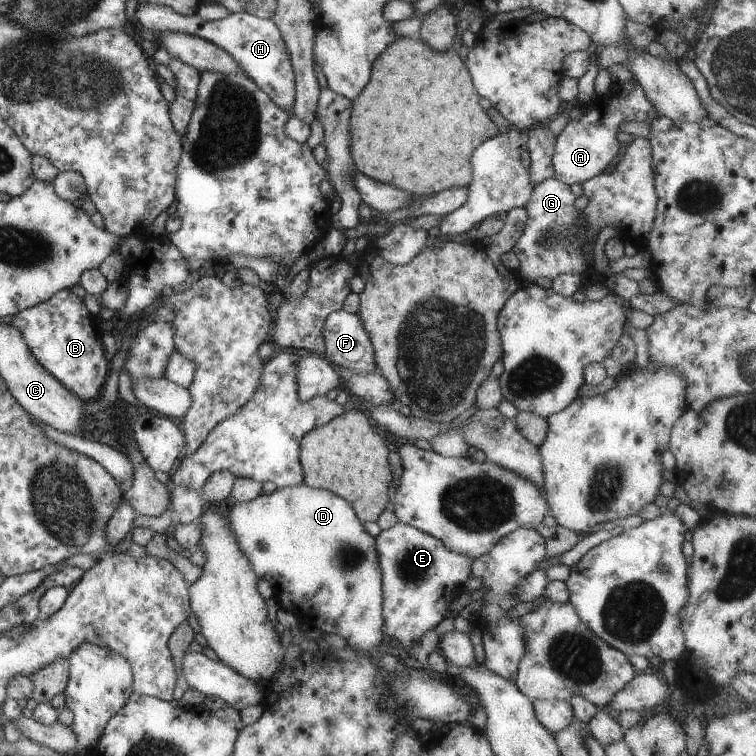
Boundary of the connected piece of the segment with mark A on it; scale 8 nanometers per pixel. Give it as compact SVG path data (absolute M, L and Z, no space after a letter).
M633 78L623 84L611 83L606 96L594 97L586 106L589 110L583 112L579 118L568 120L553 144L551 166L554 177L570 187L580 185L614 164L622 149L622 145L615 138L621 122L647 122L658 116L641 85Z

